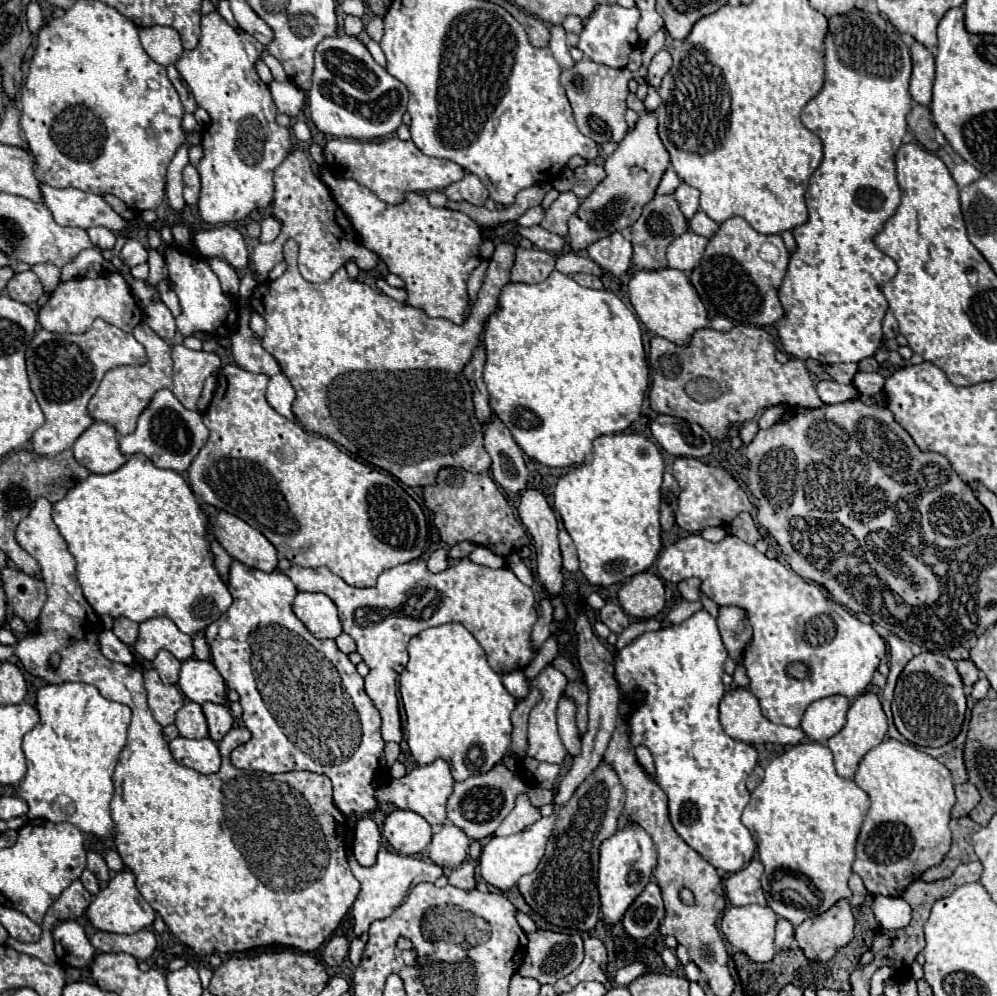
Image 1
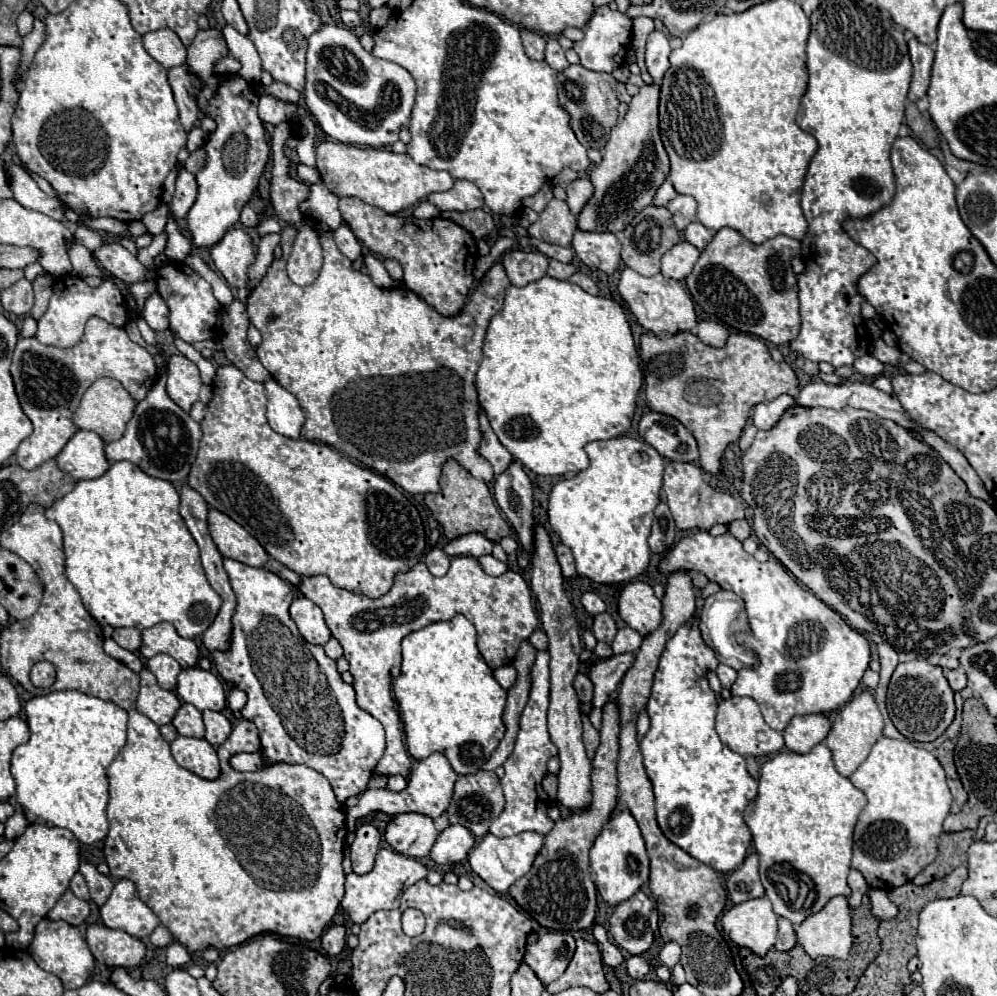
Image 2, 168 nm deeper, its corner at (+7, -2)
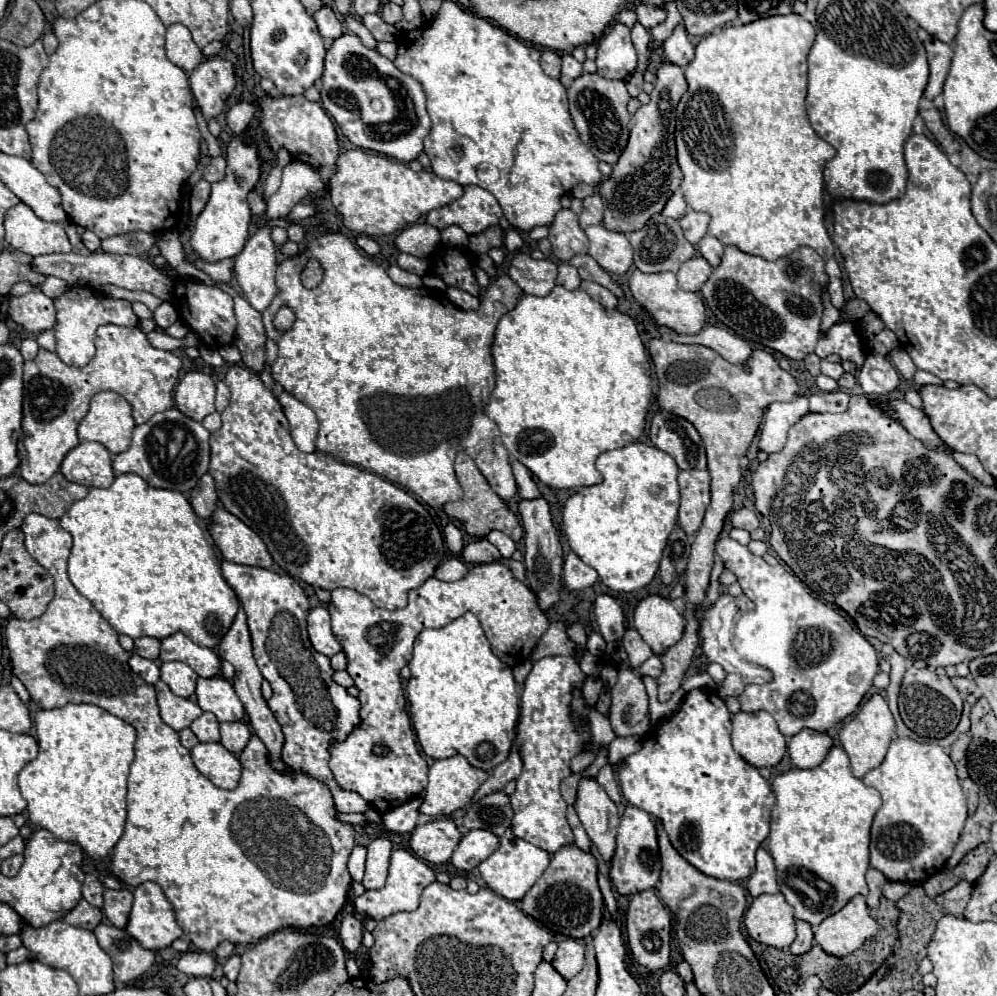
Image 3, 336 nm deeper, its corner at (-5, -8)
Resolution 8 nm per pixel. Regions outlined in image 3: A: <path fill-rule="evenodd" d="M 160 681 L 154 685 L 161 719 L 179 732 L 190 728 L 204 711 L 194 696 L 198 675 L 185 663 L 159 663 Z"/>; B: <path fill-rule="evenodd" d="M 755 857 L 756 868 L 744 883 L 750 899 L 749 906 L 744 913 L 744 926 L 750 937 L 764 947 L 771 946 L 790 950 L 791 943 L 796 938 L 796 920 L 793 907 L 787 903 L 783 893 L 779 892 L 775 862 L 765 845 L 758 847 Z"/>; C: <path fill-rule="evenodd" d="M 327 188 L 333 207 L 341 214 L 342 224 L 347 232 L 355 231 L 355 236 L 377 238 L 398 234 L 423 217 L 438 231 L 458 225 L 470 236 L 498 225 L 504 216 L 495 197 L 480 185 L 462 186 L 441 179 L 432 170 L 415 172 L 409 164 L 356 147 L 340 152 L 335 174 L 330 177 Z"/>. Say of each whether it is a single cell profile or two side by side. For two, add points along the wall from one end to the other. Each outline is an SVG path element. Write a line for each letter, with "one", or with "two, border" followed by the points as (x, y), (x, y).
A: two, border (160, 680), (179, 696), (192, 697)
B: two, border (778, 892), (764, 893), (750, 899)
C: two, border (464, 186), (463, 192), (457, 198), (432, 209), (426, 216)

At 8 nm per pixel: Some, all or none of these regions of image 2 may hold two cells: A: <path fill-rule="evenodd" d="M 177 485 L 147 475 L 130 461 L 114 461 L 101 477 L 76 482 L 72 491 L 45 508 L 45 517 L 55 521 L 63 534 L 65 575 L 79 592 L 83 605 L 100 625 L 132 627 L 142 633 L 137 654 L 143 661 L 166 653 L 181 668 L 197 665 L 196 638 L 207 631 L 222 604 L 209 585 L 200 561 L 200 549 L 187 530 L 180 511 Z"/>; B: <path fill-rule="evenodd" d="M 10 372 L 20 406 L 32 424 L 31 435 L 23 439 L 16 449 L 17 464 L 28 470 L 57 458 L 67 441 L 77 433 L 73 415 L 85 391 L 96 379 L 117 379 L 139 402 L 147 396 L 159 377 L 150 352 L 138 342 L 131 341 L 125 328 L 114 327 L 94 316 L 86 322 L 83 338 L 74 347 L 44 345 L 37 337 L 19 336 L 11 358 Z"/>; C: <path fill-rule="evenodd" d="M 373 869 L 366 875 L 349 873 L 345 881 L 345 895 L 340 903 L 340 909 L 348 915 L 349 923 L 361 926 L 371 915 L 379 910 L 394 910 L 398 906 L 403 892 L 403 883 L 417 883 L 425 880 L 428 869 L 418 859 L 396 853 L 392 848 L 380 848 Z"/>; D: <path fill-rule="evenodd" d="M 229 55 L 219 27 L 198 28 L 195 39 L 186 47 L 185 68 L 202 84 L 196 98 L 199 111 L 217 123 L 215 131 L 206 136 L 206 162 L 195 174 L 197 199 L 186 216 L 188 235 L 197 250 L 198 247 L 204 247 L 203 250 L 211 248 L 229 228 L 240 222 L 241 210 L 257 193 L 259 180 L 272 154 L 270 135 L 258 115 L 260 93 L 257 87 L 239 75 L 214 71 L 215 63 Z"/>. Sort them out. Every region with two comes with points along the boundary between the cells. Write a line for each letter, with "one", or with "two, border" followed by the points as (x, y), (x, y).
A: two, border (141, 631), (157, 622), (165, 621), (181, 636), (193, 639)
B: one
C: one
D: one

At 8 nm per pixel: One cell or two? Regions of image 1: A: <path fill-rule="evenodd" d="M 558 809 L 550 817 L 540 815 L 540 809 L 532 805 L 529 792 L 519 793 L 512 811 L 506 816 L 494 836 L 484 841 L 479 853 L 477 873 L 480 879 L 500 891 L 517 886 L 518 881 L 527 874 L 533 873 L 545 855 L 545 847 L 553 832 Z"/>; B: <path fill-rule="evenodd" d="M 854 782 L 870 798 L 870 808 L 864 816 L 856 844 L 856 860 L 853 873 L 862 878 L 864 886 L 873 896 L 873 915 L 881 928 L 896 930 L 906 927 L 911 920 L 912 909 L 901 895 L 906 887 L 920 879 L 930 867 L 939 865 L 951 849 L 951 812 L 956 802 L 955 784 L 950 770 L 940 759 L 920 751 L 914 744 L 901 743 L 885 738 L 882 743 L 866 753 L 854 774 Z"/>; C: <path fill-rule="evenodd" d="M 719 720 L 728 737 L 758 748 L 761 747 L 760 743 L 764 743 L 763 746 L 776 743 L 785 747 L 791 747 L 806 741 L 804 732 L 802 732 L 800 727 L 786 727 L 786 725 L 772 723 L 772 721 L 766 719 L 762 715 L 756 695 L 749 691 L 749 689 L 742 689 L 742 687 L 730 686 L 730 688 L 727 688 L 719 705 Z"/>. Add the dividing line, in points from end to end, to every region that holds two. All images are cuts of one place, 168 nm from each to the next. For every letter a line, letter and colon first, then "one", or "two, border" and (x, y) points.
A: two, border (542, 817), (521, 831), (505, 836), (494, 836)
B: two, border (873, 896), (875, 894), (900, 896)
C: one

